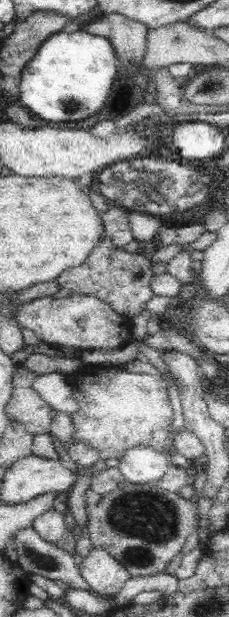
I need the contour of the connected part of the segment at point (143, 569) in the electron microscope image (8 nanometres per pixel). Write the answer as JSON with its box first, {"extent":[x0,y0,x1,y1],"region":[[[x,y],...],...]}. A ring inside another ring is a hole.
{"extent":[87,481,197,578],"region":[[[155,481],[126,483],[101,496],[95,505],[87,503],[87,530],[91,547],[105,548],[132,578],[163,572],[195,531],[197,514],[195,500],[187,501],[177,492],[160,488]]]}

